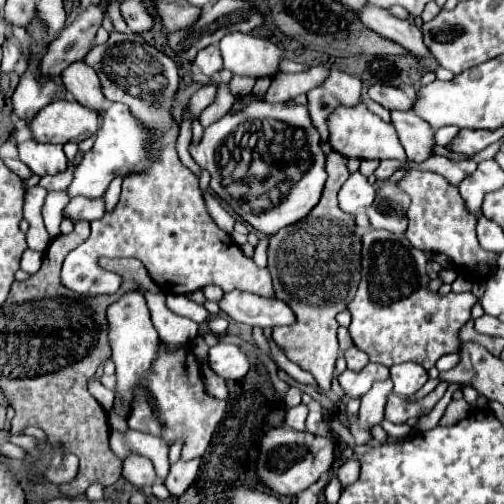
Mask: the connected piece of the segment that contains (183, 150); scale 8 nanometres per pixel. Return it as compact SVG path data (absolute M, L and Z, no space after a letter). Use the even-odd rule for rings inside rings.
M183 117L181 121L181 131L179 131L179 137L177 137L177 153L181 157L181 161L195 173L199 175L199 165L193 161L191 153L189 153L189 143L191 143L191 127L193 127L193 121L189 117Z

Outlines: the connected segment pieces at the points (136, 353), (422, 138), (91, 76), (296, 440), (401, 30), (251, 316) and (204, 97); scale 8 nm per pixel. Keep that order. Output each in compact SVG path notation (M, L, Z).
M129 291L119 301L109 305L109 309L107 309L107 337L109 337L109 345L111 345L111 361L117 367L117 373L115 373L117 389L115 391L123 397L125 405L131 405L131 399L133 399L131 389L133 389L133 385L137 385L145 377L147 369L151 367L153 359L157 357L157 341L159 341L159 335L151 323L143 293Z
M391 111L393 127L397 129L399 141L407 153L407 157L415 163L427 161L433 153L435 147L435 135L431 127L421 121L415 113L405 113L405 111Z
M83 61L69 65L61 73L61 79L63 79L65 89L71 93L71 97L77 103L81 103L89 109L95 109L97 113L103 113L107 109L109 103L107 103L105 95L101 93L101 81L99 81L97 73Z
M287 427L271 429L263 441L257 459L259 479L279 495L297 495L327 473L335 463L335 441L331 435L313 435L309 431L295 431Z
M369 3L359 11L359 19L363 21L365 27L373 29L377 35L405 47L413 57L423 59L425 55L429 55L429 49L425 49L425 45L423 45L419 27L413 25L411 21L401 21L401 19L389 15L387 9L381 9L381 7L375 7Z
M231 291L225 293L219 301L221 311L245 325L259 325L265 327L279 327L279 325L293 325L295 313L285 305L281 299L269 299L261 295L251 295L245 291Z
M205 85L203 89L199 89L193 97L191 97L191 105L189 105L189 111L191 111L191 115L193 117L199 117L201 115L201 111L205 109L205 107L209 107L211 103L215 101L215 87L213 85Z

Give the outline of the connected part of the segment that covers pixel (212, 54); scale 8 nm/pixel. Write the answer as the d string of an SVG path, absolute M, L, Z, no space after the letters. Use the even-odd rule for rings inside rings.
M209 45L209 47L201 49L201 51L197 53L197 57L193 59L193 67L199 69L199 71L201 71L203 75L207 75L207 77L217 75L217 73L223 69L219 47L217 47L217 45Z

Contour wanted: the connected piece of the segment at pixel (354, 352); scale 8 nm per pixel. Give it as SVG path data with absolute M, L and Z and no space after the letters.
M357 347L347 349L343 355L345 355L345 359L347 359L347 367L353 369L353 371L359 371L359 369L363 369L363 367L369 363L367 355L365 355L363 351L359 351Z

